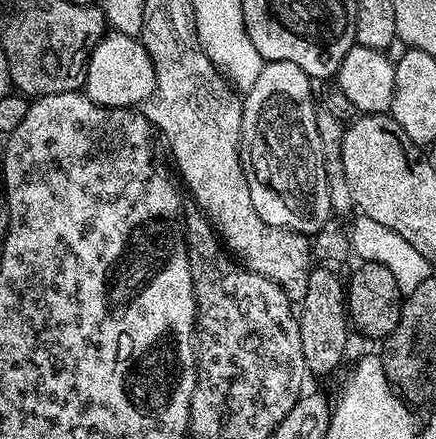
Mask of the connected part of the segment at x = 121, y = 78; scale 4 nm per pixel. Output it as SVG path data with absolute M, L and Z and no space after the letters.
M111 30L103 34L90 53L86 66L85 94L90 100L106 108L131 108L147 102L154 94L155 68L141 40Z

